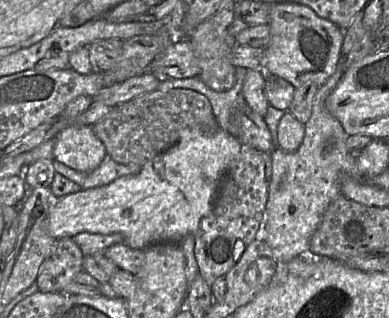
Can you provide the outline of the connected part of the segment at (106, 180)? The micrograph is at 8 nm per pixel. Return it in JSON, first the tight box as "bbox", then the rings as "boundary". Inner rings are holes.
{"bbox":[53,154,141,189],"boundary":[[[108,154],[105,155],[100,165],[89,173],[74,170],[56,160],[53,160],[53,166],[56,173],[73,181],[81,189],[105,186],[119,177],[137,174],[141,169],[137,164],[117,163]]]}

